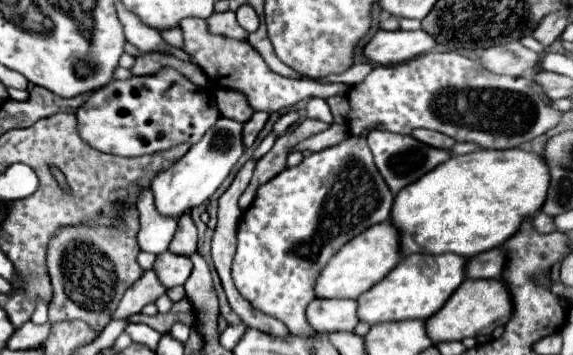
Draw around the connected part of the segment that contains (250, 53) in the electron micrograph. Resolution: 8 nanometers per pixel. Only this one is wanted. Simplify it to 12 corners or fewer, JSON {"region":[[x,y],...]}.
{"region":[[180,22],[184,50],[254,110],[346,96],[350,84],[286,80],[248,42]]}

